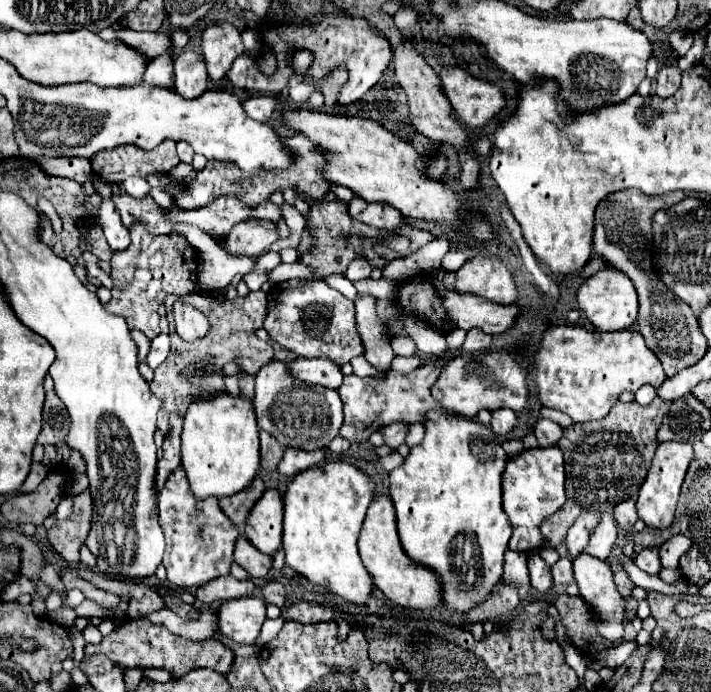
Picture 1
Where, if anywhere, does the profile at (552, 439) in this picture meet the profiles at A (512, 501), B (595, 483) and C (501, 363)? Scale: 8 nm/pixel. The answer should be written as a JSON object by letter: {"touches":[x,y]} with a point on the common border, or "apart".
{"A":{"touches":[546,447]},"B":{"touches":[561,437]},"C":"apart"}

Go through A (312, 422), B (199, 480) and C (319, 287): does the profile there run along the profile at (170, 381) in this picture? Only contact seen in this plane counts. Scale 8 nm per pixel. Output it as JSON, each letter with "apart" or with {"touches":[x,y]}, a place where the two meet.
{"A":{"touches":[262,366]},"B":{"touches":[212,393]},"C":{"touches":[266,310]}}

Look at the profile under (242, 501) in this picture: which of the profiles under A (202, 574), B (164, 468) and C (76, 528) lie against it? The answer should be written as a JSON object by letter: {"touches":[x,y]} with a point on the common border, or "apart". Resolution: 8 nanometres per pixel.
{"A":{"touches":[227,515]},"B":"apart","C":"apart"}

